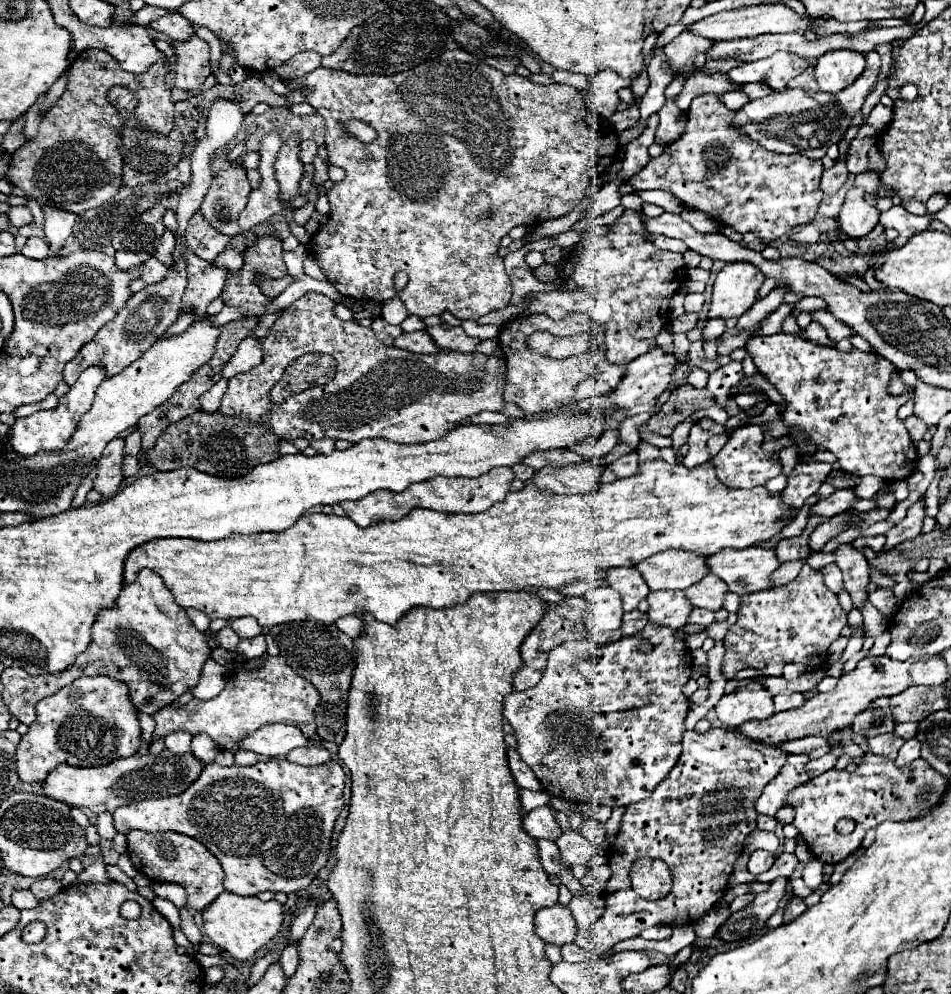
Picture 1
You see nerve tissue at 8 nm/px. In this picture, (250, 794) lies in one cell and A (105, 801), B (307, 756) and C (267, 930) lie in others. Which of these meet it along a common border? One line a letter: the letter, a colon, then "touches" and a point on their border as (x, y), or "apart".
A: touches (159, 796)
B: touches (305, 765)
C: touches (239, 894)

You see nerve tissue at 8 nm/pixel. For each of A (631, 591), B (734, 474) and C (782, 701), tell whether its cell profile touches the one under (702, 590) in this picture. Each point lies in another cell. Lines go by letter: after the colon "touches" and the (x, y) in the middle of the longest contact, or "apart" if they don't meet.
A: apart
B: apart
C: apart

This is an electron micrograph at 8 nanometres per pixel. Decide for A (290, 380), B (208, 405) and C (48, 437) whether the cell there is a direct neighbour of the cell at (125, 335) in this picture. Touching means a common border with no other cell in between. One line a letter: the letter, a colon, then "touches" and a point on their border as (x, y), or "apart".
A: apart
B: apart
C: touches (87, 368)

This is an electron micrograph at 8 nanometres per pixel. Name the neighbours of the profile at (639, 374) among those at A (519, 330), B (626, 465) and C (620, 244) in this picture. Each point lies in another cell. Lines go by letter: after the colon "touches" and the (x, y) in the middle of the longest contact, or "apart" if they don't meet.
A: touches (620, 381)
B: apart
C: touches (640, 354)

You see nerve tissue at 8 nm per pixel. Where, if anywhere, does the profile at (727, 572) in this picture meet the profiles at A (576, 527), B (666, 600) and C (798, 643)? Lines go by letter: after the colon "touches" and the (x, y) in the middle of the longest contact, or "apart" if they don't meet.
A: touches (732, 547)
B: apart
C: touches (758, 591)

